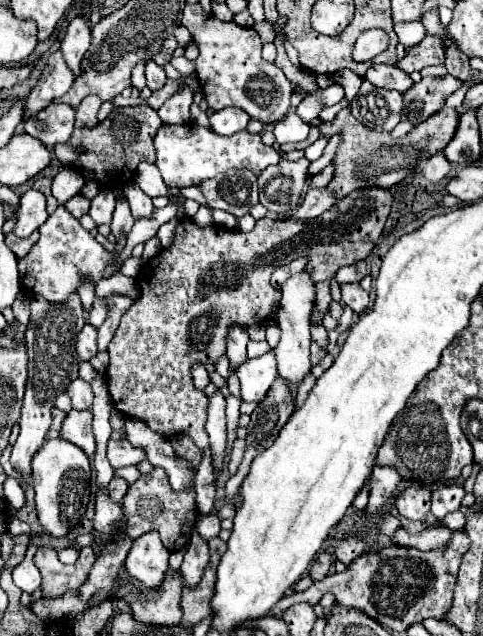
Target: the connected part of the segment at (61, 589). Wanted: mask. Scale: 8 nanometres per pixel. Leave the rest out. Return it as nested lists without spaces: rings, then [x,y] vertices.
[[[38,547],[34,555],[34,565],[42,573],[42,593],[44,599],[62,597],[70,589],[78,589],[88,577],[90,567],[96,561],[92,547],[84,547],[78,561],[64,565],[52,547]]]

